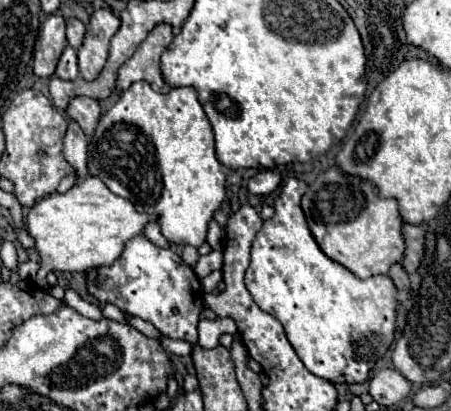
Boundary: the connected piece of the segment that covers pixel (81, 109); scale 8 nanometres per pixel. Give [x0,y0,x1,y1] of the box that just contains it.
[66,97,100,137]

